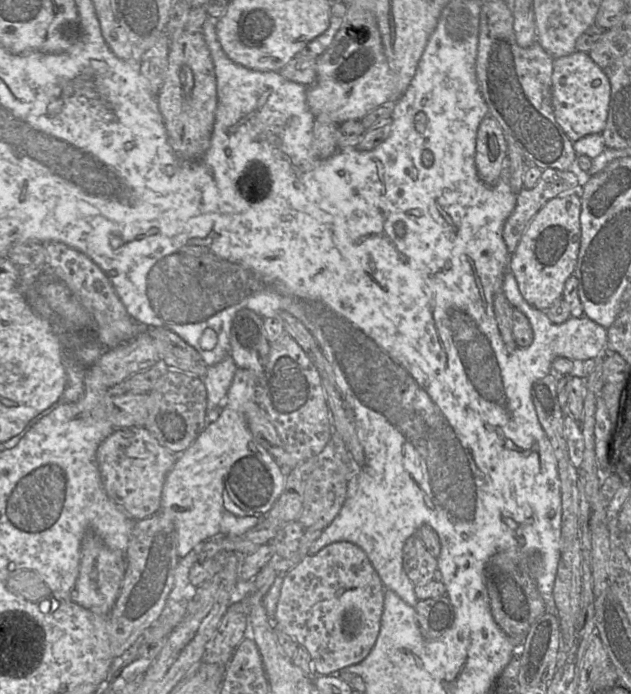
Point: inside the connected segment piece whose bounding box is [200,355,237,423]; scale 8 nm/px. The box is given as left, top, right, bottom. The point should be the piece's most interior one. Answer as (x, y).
(218, 378)

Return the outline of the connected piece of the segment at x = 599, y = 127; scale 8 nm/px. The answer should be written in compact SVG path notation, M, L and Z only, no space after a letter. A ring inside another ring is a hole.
M575 51L553 61L552 106L555 120L574 143L591 134L601 134L606 126L611 86L608 77L589 57Z

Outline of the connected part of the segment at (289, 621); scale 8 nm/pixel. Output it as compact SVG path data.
M339 541L314 555L306 555L284 575L273 622L275 628L293 637L308 651L312 659L311 676L330 675L360 662L369 654L380 631L383 605L384 586L367 554L356 544Z

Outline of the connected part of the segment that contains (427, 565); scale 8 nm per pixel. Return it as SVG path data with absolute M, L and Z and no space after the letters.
M409 536L403 546L402 561L404 571L413 585L440 579L438 559L433 557L418 536Z

